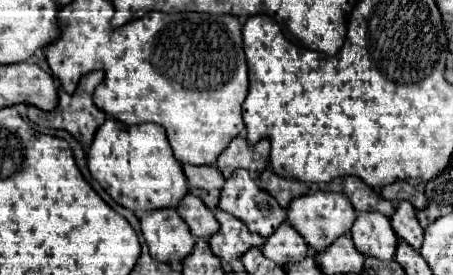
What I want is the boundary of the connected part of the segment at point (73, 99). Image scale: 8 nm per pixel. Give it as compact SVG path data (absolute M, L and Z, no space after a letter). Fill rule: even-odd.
M103 70L85 74L85 76L79 80L79 86L77 86L77 90L75 90L73 94L67 94L63 88L59 88L59 104L57 104L55 110L45 112L45 110L39 110L37 106L27 106L27 118L29 118L31 122L39 124L39 126L67 130L67 132L71 132L83 146L91 144L95 130L97 130L97 128L101 126L101 122L107 118L107 114L93 104L93 90L95 90L97 84L103 80L103 76L105 76Z

